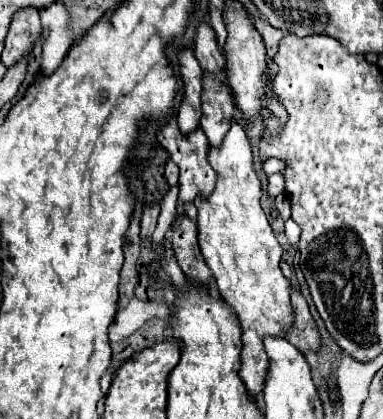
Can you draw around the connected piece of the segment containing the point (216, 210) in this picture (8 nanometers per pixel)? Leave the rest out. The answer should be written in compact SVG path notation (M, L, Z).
M237 118L233 120L221 148L209 148L209 162L217 172L217 186L213 190L213 194L209 196L207 202L203 200L195 200L197 206L197 222L199 222L199 246L203 252L203 258L207 262L207 266L211 268L217 288L221 292L221 298L233 308L235 316L239 318L241 324L241 340L243 340L243 350L241 350L241 370L239 376L247 386L247 392L251 394L253 400L259 398L259 394L263 392L263 384L267 380L267 370L269 370L269 358L265 352L265 336L285 336L295 322L295 310L291 306L291 282L283 276L279 262L281 262L281 246L267 222L267 216L259 204L261 200L261 184L259 178L253 170L253 156L251 156L251 146L249 140L245 136L245 130L241 128L241 124L237 122Z

